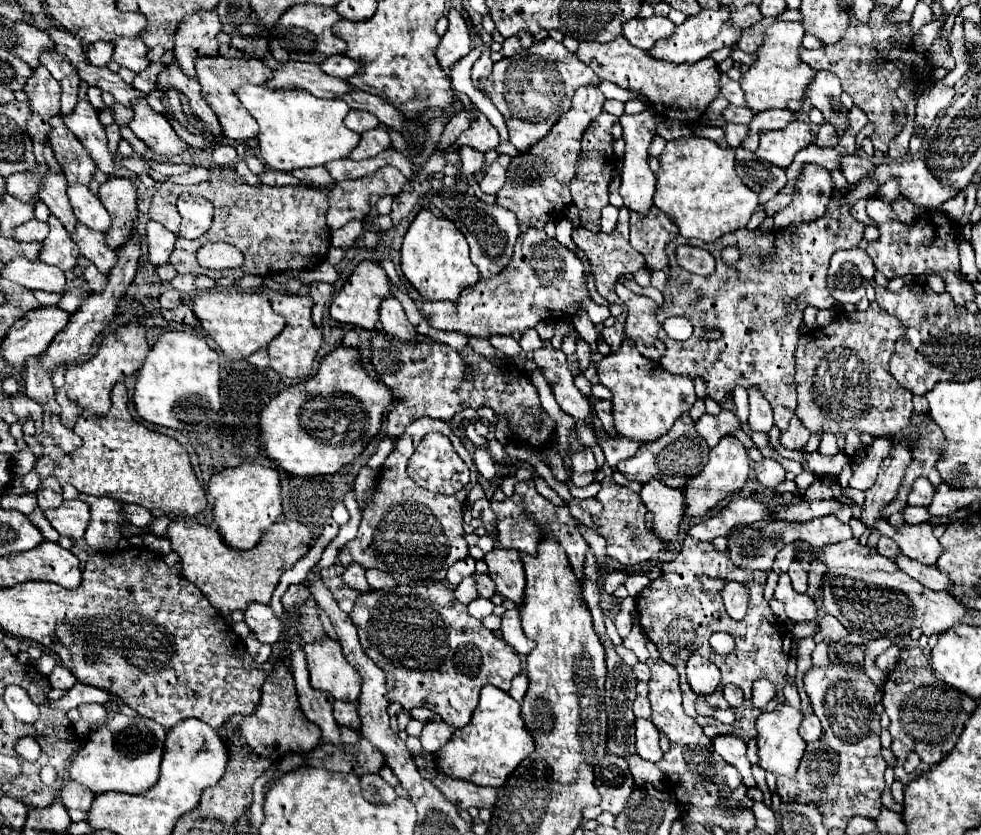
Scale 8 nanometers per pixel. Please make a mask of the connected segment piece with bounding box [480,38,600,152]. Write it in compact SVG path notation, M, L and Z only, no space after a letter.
M544 38L542 42L530 46L530 50L524 50L522 54L516 54L514 58L504 58L504 60L496 62L490 78L480 80L482 92L494 102L494 106L504 116L510 142L520 152L528 150L532 146L532 142L538 142L538 138L542 138L542 134L550 132L550 126L554 126L554 122L558 120L558 114L564 114L570 108L574 90L578 90L580 86L594 86L594 84L600 84L600 78L594 74L594 70L590 70L584 62L578 62L578 58L572 52L568 52L560 42L556 42L552 38Z

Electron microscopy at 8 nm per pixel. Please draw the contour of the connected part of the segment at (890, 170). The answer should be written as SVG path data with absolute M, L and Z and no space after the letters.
M874 160L874 170L868 178L876 180L878 186L892 178L900 184L900 194L916 206L924 206L928 210L936 210L948 198L956 196L954 190L946 190L942 182L938 182L922 160Z

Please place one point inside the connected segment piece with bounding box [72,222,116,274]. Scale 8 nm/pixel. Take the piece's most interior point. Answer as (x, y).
(91, 243)

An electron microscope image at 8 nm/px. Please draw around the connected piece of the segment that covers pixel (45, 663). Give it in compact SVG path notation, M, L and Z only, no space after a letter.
M42 654L42 658L36 662L36 668L38 668L38 672L40 674L44 674L46 676L46 672L52 672L52 668L56 666L56 660L54 660L54 656L52 654Z

